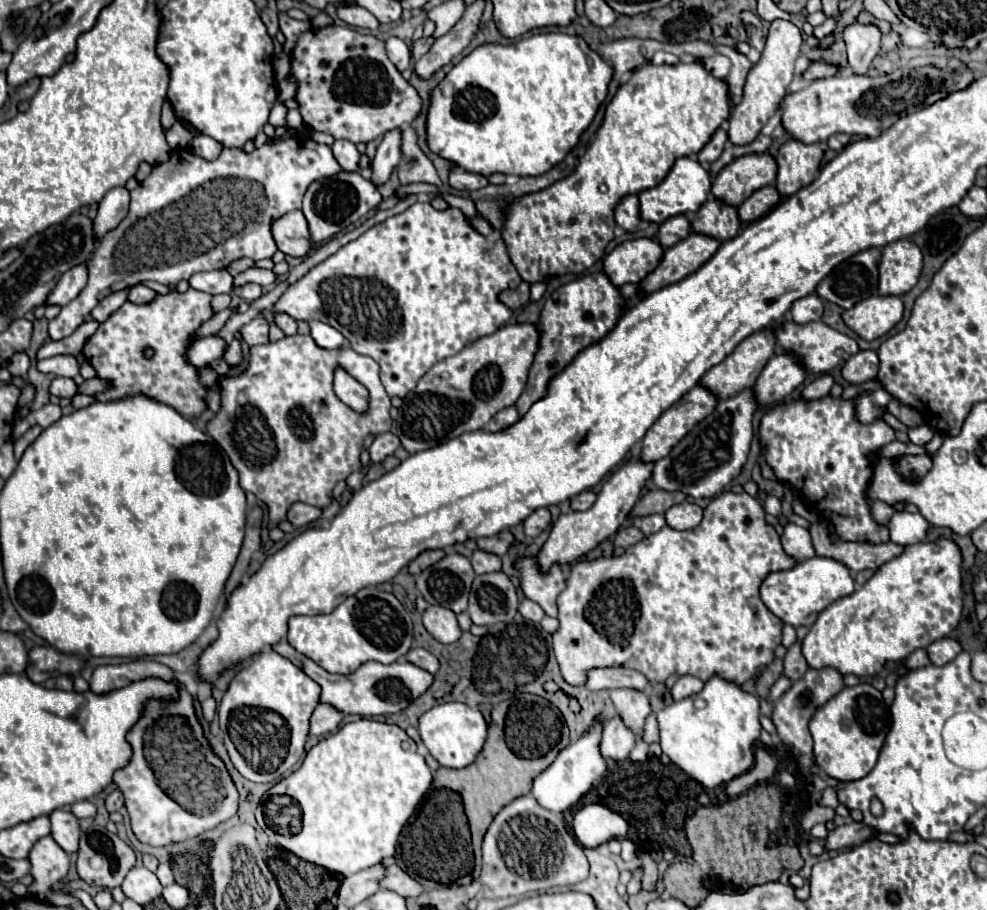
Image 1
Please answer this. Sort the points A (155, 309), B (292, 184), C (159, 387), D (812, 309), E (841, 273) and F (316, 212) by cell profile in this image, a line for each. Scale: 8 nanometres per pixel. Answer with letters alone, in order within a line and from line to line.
A C
B
D
E
F

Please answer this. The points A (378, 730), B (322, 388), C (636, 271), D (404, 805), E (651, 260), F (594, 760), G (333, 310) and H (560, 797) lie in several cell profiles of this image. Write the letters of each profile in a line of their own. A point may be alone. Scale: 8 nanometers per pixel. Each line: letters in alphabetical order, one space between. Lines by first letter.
A D
B
C E
F H
G

